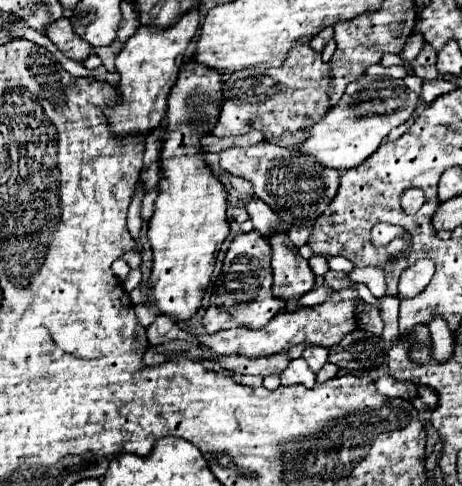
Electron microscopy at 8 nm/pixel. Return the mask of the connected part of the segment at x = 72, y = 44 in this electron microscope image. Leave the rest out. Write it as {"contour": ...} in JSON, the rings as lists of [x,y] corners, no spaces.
{"contour":[[[65,17],[49,23],[47,29],[45,29],[45,35],[51,39],[51,43],[53,43],[65,57],[69,57],[69,59],[73,59],[73,61],[79,61],[79,63],[81,63],[81,61],[93,51],[93,47],[91,47],[87,41],[83,41],[81,37],[77,37],[77,35],[73,33],[71,23],[69,23],[69,19],[65,19]]]}

